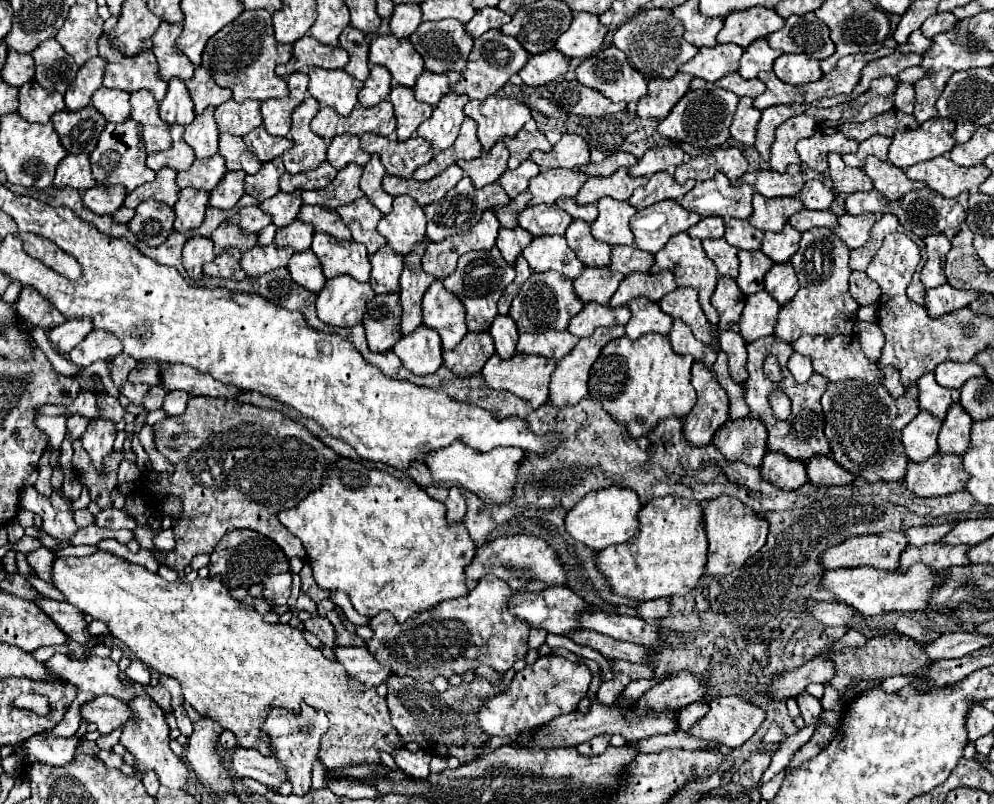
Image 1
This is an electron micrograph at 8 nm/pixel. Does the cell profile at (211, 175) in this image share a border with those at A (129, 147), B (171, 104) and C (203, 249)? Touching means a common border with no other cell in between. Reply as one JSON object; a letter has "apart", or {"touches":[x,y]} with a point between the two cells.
{"A":"apart","B":"apart","C":"apart"}

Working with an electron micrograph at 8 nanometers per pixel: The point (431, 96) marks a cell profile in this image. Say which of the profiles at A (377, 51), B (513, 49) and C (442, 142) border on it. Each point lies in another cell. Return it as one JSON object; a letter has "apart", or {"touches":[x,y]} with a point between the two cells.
{"A":{"touches":[417,78]},"B":{"touches":[455,83]},"C":{"touches":[442,96]}}

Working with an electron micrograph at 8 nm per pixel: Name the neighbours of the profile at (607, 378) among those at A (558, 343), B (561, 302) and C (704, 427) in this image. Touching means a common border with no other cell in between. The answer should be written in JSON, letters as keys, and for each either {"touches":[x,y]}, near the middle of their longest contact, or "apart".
{"A":"apart","B":"apart","C":{"touches":[693,388]}}

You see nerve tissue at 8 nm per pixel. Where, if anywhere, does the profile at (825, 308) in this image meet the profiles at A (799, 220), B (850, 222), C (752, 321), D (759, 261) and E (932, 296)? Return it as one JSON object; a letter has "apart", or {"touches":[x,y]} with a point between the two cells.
{"A":{"touches":[817,227]},"B":{"touches":[841,239]},"C":{"touches":[776,320]},"D":"apart","E":"apart"}

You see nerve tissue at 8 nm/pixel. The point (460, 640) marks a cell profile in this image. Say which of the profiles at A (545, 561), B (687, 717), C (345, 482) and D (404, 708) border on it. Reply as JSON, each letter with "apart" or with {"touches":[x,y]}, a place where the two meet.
{"A":{"touches":[500,579]},"B":"apart","C":{"touches":[419,613]},"D":{"touches":[412,677]}}

